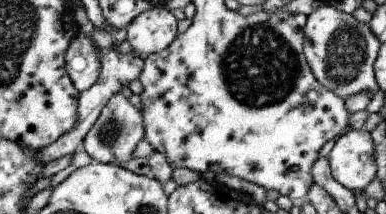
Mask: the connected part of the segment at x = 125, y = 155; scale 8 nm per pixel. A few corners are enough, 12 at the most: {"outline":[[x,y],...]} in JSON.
{"outline":[[115,94],[84,137],[94,162],[123,163],[144,139],[143,116]]}

